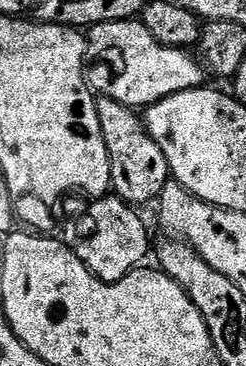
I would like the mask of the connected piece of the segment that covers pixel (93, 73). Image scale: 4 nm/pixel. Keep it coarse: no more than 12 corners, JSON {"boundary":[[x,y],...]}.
{"boundary":[[142,21],[86,36],[96,96],[146,109],[201,87],[190,50],[161,45]]}

